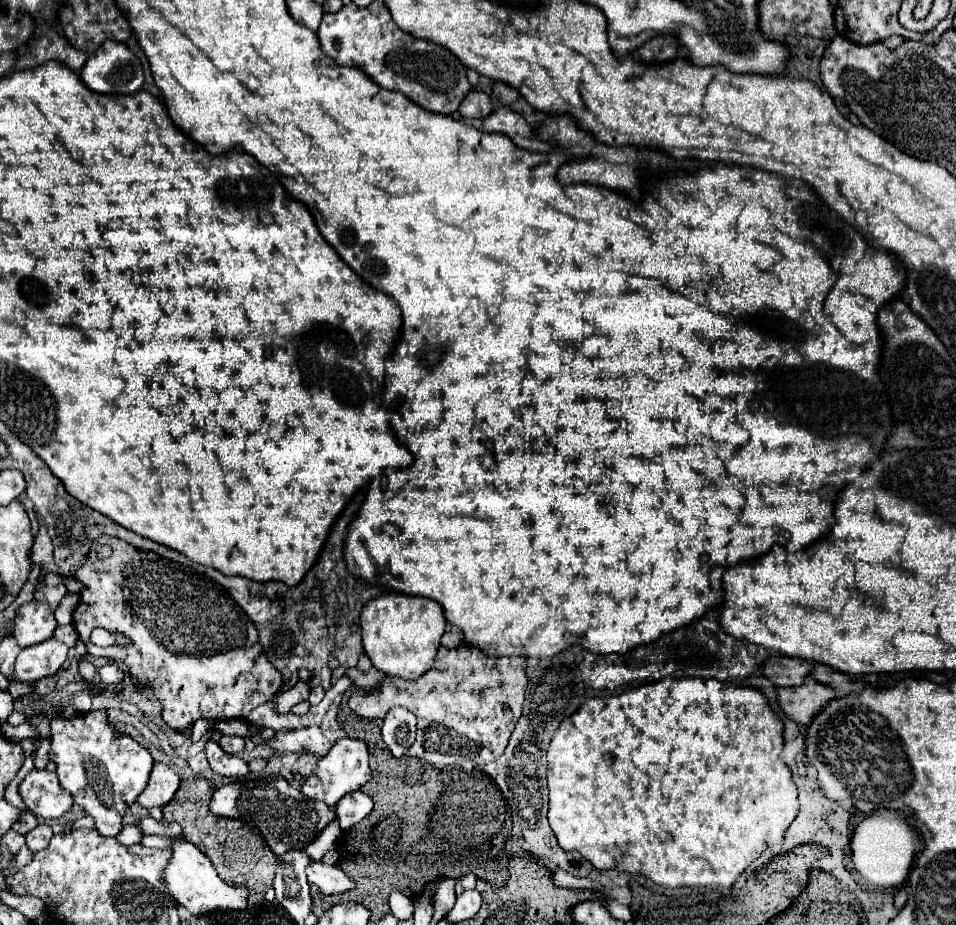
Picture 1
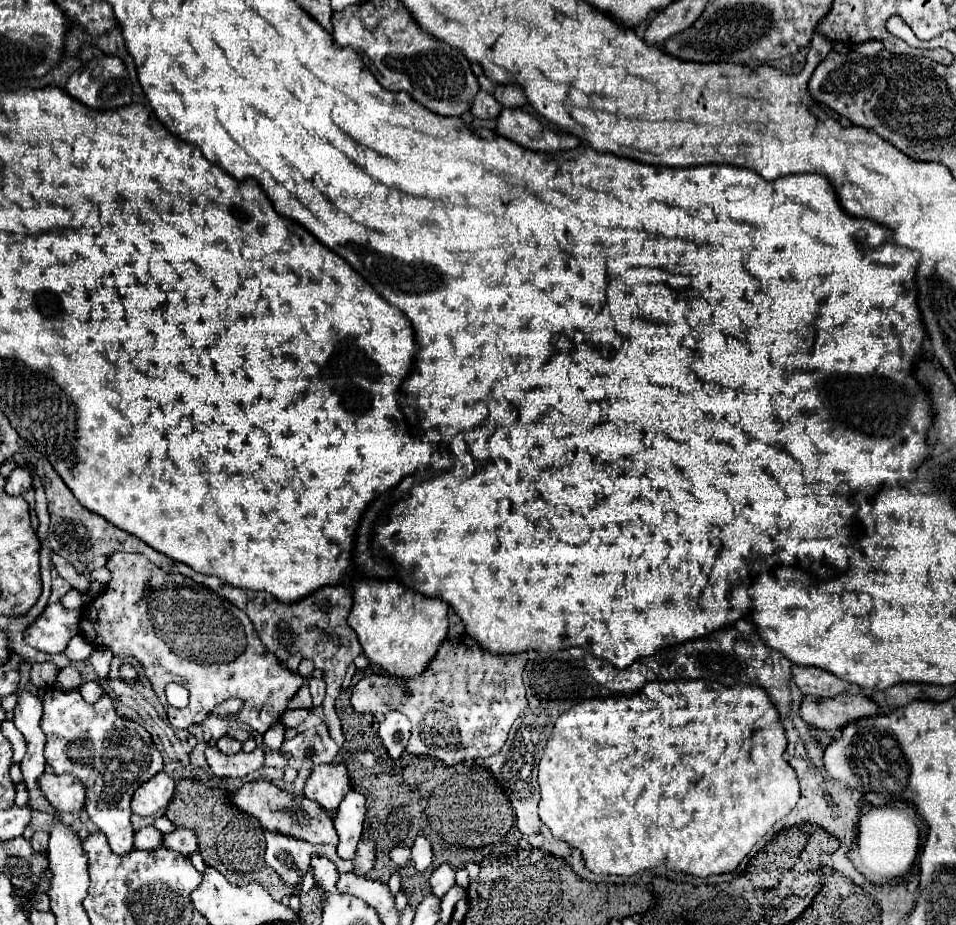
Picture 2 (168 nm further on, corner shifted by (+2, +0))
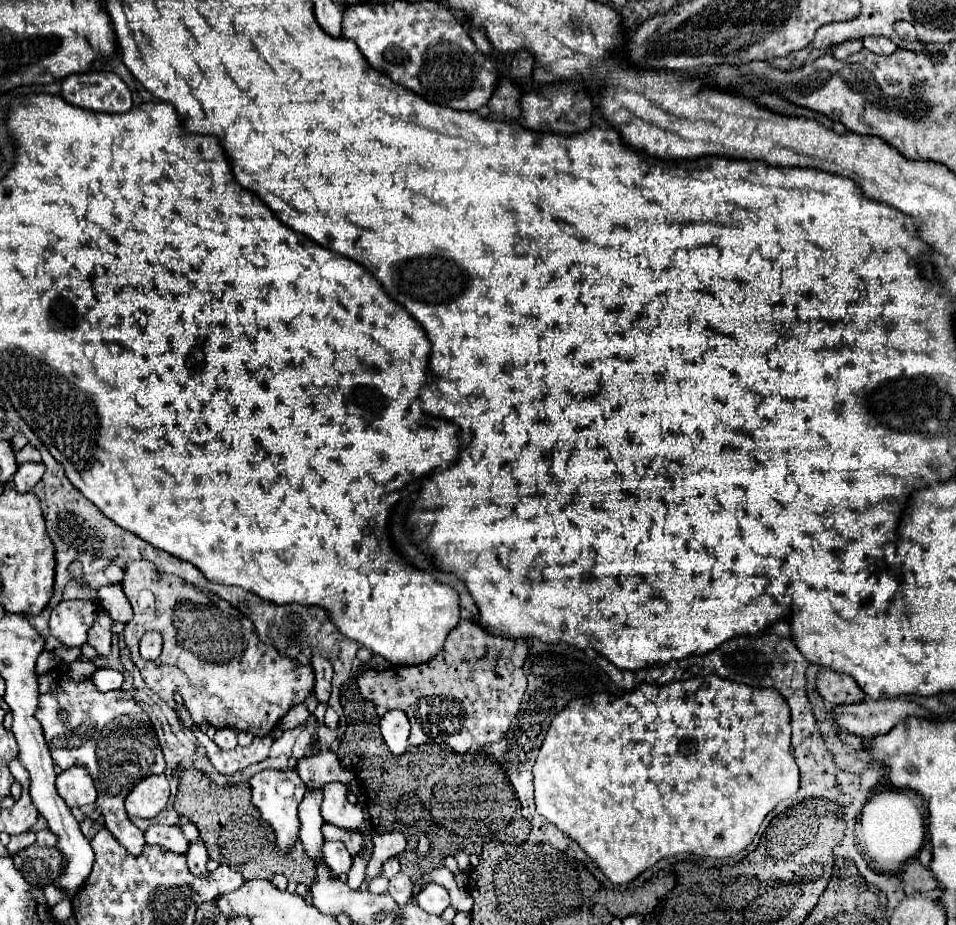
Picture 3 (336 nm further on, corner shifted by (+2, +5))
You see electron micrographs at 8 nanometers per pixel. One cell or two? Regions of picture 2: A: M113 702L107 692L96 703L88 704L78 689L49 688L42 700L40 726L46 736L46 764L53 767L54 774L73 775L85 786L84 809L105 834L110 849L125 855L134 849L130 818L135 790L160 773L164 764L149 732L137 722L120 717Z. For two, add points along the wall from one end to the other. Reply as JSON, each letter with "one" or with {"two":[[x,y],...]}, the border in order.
{"A":"one"}

